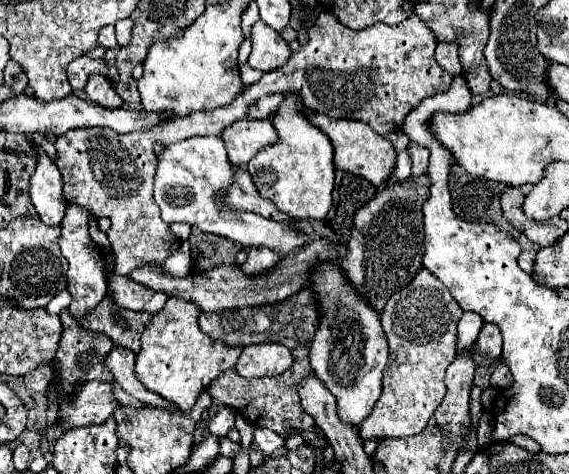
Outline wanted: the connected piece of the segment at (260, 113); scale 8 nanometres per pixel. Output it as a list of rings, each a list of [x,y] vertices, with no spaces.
[[[266,94],[248,106],[250,118],[268,118],[276,112],[278,104],[284,100],[284,94]]]

